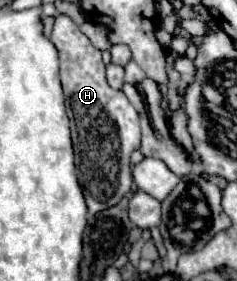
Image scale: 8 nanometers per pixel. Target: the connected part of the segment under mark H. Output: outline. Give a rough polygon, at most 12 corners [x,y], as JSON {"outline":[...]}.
{"outline":[[70,17],[50,39],[88,213],[120,203],[138,113]]}

